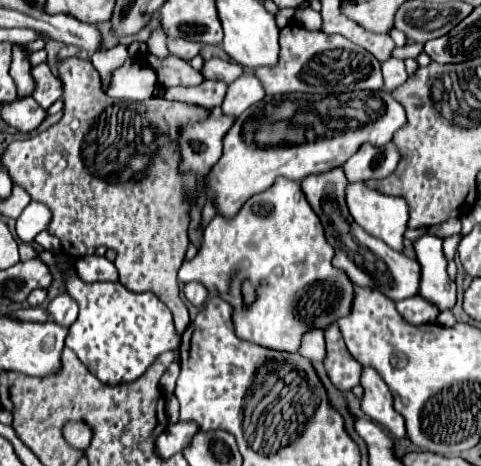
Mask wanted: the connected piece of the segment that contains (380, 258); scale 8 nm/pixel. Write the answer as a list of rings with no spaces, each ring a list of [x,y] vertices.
[[[342,167],[332,168],[332,170],[322,172],[322,174],[310,174],[308,178],[304,178],[300,182],[300,186],[302,186],[302,192],[306,194],[310,206],[318,214],[318,218],[324,226],[326,238],[336,248],[334,264],[338,268],[342,268],[356,286],[380,290],[384,296],[392,298],[394,302],[418,294],[420,264],[416,260],[404,256],[402,252],[388,248],[378,238],[364,234],[364,230],[360,230],[360,226],[356,226],[356,222],[352,220],[348,206],[344,202],[344,190],[348,186],[348,180],[342,172]]]

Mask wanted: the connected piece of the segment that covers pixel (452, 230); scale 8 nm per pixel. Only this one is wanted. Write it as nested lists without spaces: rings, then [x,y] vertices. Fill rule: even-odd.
[[[452,218],[452,220],[444,222],[444,224],[438,224],[438,226],[430,228],[430,234],[436,234],[436,236],[444,236],[444,238],[446,238],[446,236],[460,234],[460,230],[462,230],[460,220],[458,220],[458,218]]]

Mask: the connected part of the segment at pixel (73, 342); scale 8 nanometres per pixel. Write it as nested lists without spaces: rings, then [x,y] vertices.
[[[56,254],[56,258],[56,268],[64,276],[66,294],[78,302],[80,310],[66,336],[66,346],[76,352],[100,382],[108,386],[134,382],[160,354],[178,348],[180,336],[176,334],[172,314],[152,292],[136,294],[120,282],[88,284],[78,276],[74,264],[64,260],[60,254]]]

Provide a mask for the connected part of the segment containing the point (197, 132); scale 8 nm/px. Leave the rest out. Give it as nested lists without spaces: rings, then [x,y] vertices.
[[[212,108],[210,116],[204,122],[198,122],[194,126],[186,126],[182,130],[182,172],[200,174],[206,178],[208,170],[220,160],[222,156],[222,138],[232,126],[234,118],[222,116],[220,108]]]

